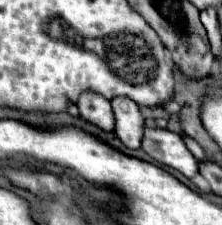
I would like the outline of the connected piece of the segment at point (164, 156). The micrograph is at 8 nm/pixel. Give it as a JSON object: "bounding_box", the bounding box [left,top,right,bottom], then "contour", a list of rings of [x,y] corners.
{"bounding_box":[142,124,198,178],"contour":[[[148,124],[142,150],[160,164],[182,172],[186,178],[194,178],[194,174],[198,174],[198,160],[186,148],[184,140],[174,132],[158,130]]]}

